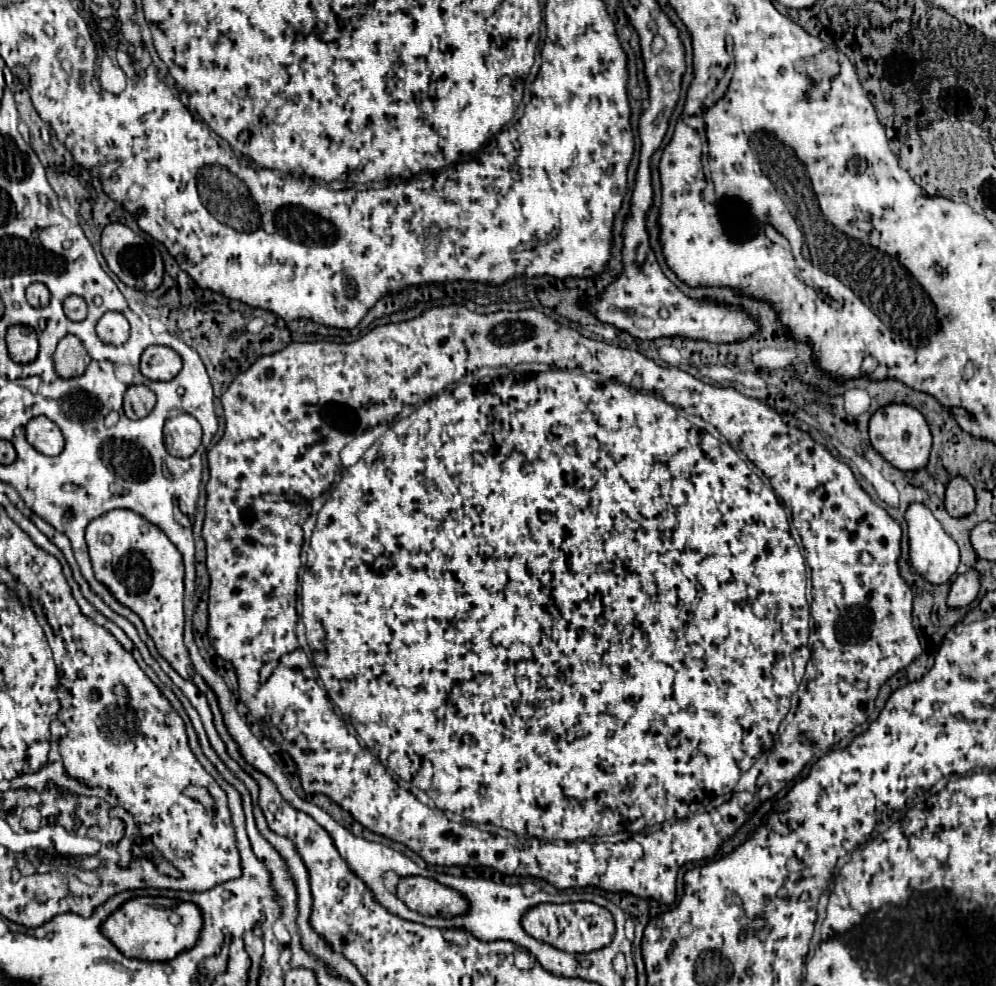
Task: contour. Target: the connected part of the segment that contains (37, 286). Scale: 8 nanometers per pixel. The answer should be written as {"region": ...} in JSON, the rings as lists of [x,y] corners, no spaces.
{"region":[[[32,283],[28,289],[26,289],[26,299],[32,307],[46,307],[48,301],[50,301],[50,291],[46,285],[42,283]]]}

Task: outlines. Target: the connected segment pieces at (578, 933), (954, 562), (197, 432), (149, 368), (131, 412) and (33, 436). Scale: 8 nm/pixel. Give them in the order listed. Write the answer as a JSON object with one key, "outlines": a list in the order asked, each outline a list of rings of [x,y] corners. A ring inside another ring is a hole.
{"outlines":[[[[578,901],[578,903],[540,903],[530,907],[522,917],[522,929],[542,941],[548,943],[560,951],[568,953],[590,953],[600,947],[606,947],[614,937],[614,919],[606,907],[600,907],[590,901]]],[[[912,503],[906,511],[906,523],[908,523],[908,537],[910,537],[910,567],[916,575],[924,577],[932,585],[942,585],[948,583],[950,577],[956,573],[960,557],[958,557],[958,547],[952,537],[944,533],[940,527],[938,519],[920,503]]],[[[188,413],[172,417],[164,425],[164,443],[174,457],[190,457],[200,447],[200,439],[202,427]]],[[[150,345],[142,353],[140,373],[150,381],[170,381],[182,369],[180,355],[164,345]]],[[[132,385],[124,395],[124,413],[130,419],[146,417],[156,405],[156,395],[146,385]]],[[[34,417],[26,425],[28,443],[42,455],[60,455],[64,449],[64,435],[56,423],[46,417]]]]}

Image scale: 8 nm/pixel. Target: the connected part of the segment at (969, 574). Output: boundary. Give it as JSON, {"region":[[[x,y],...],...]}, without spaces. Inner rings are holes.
{"region":[[[966,571],[964,575],[958,575],[950,587],[950,595],[948,595],[948,607],[956,609],[956,607],[966,607],[970,605],[980,589],[980,579],[978,579],[978,571]]]}

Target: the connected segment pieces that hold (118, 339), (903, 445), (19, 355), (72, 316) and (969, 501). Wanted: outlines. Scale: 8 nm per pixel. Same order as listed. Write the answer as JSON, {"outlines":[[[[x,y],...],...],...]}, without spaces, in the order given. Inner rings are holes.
{"outlines":[[[[108,311],[96,323],[96,333],[108,345],[122,345],[128,341],[130,325],[128,325],[126,317],[120,315],[118,311]]],[[[886,405],[878,409],[870,419],[870,443],[896,469],[920,471],[928,465],[932,437],[926,419],[920,415],[920,411],[908,405]]],[[[14,325],[6,335],[8,353],[14,363],[32,363],[38,355],[38,335],[28,325]]],[[[72,295],[64,301],[64,313],[70,321],[82,321],[86,317],[86,303],[84,299]]],[[[954,477],[950,479],[946,487],[946,511],[952,517],[966,517],[974,511],[976,499],[974,499],[974,489],[964,477]]]]}

